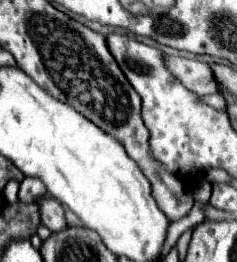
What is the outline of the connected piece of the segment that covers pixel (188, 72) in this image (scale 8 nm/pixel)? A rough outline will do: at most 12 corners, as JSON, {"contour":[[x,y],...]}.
{"contour":[[167,56],[167,70],[197,96],[215,94],[205,62]]}

